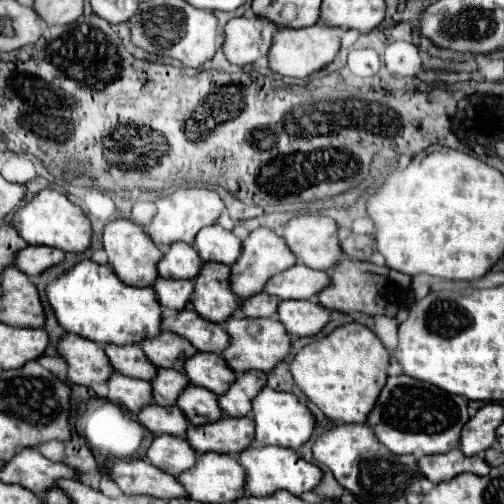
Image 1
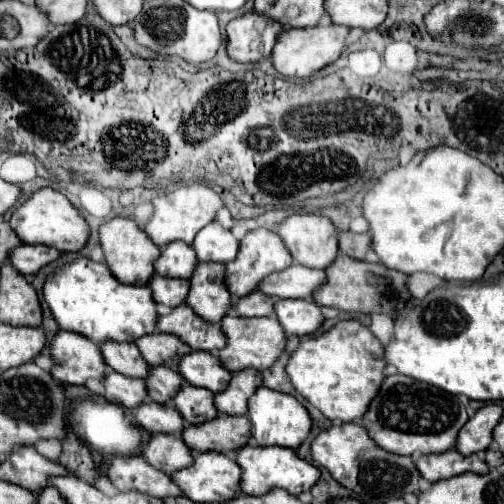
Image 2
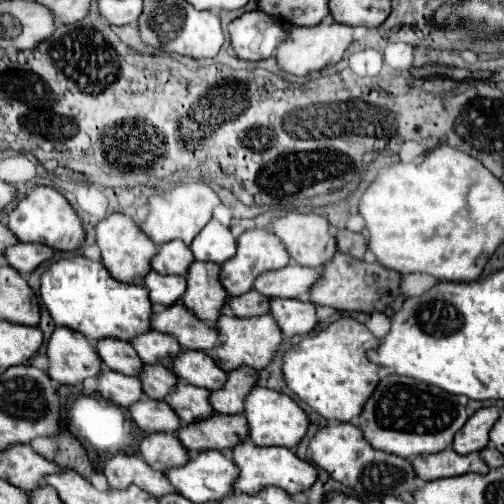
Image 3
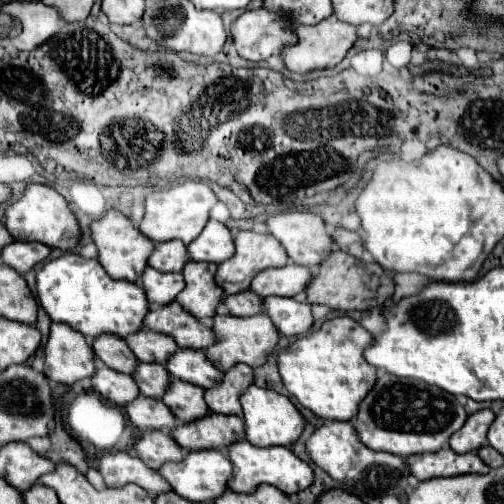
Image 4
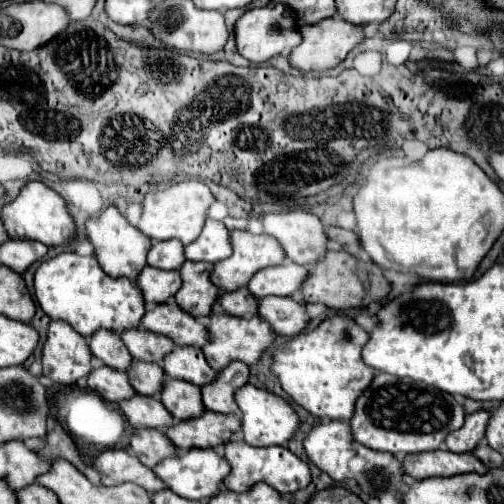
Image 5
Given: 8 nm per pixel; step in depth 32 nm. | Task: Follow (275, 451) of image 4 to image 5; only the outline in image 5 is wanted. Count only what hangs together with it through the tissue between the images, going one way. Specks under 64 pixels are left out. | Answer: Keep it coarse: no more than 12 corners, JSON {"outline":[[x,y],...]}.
{"outline":[[228,442],[224,486],[266,482],[282,494],[310,484],[306,462],[284,446]]}

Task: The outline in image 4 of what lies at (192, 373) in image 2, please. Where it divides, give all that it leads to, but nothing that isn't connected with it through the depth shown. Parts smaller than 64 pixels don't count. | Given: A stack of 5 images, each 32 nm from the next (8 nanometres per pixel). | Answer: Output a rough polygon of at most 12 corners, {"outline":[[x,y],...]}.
{"outline":[[178,348],[166,370],[172,378],[212,388],[220,376],[204,350]]}

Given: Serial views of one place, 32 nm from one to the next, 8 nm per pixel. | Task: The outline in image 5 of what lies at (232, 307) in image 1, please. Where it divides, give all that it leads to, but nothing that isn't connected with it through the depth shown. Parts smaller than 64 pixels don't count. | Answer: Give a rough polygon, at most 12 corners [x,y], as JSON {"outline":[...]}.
{"outline":[[184,262],[174,298],[194,318],[210,316],[220,290],[214,264]]}

